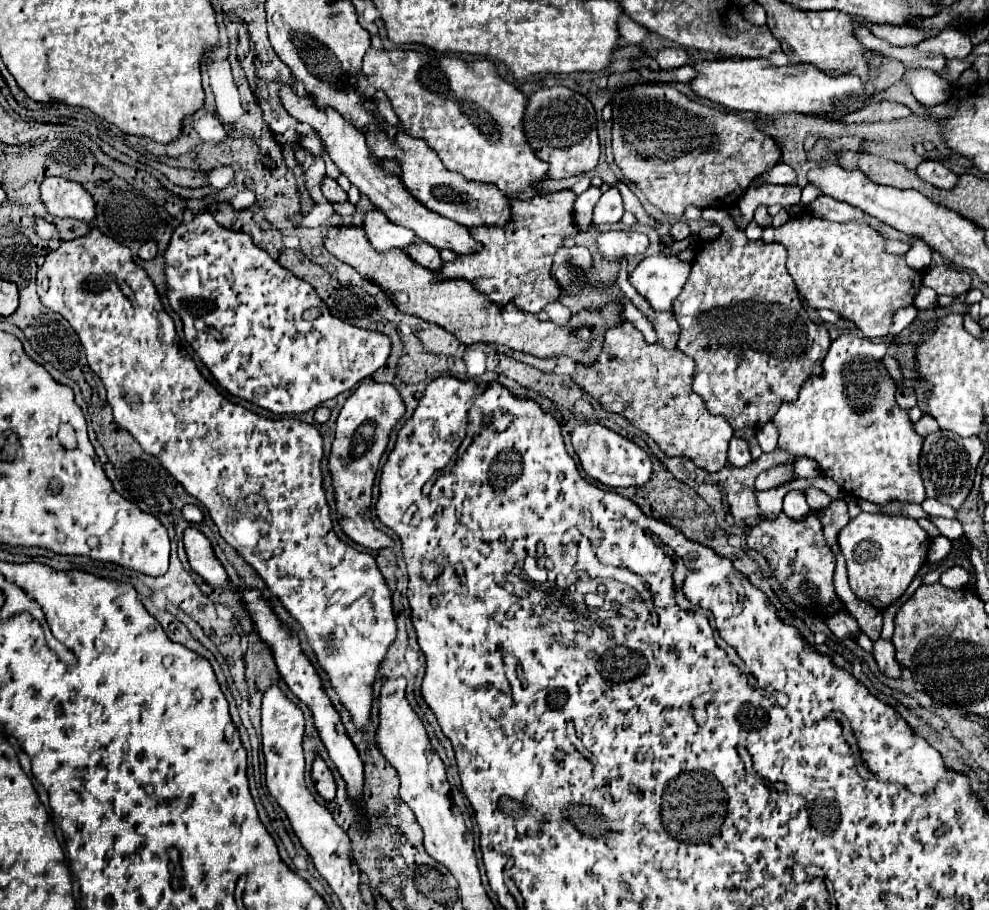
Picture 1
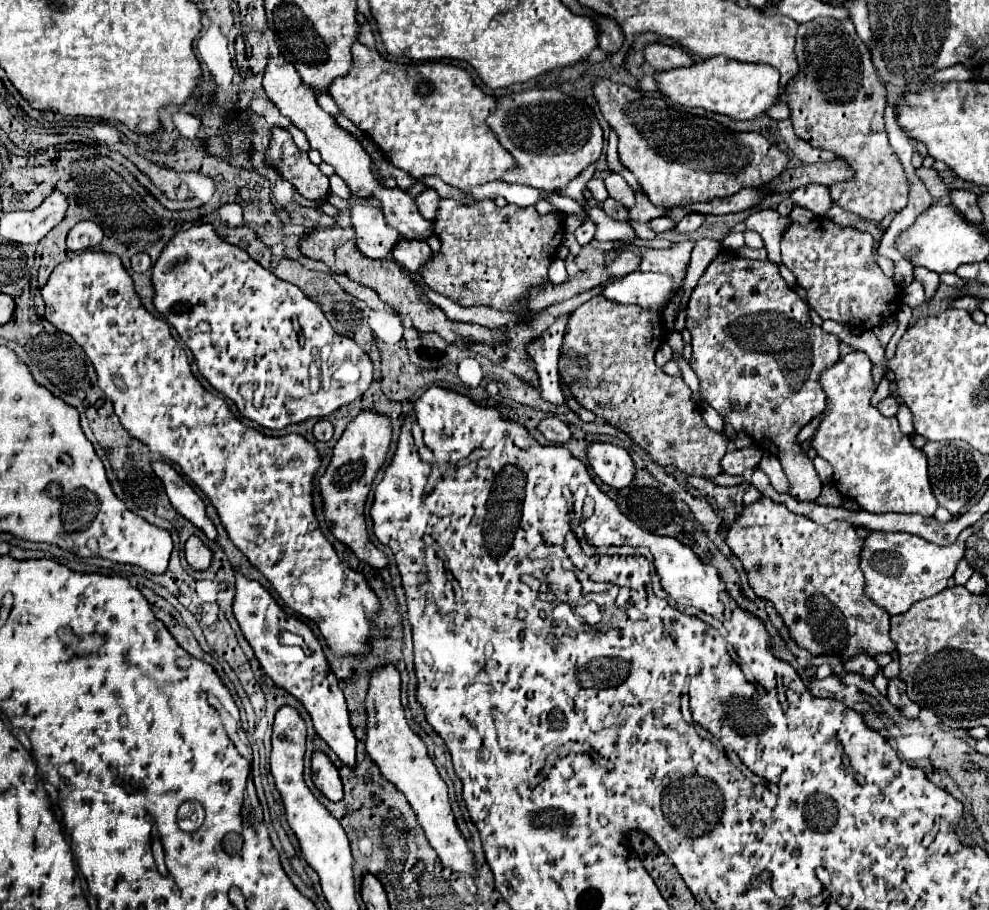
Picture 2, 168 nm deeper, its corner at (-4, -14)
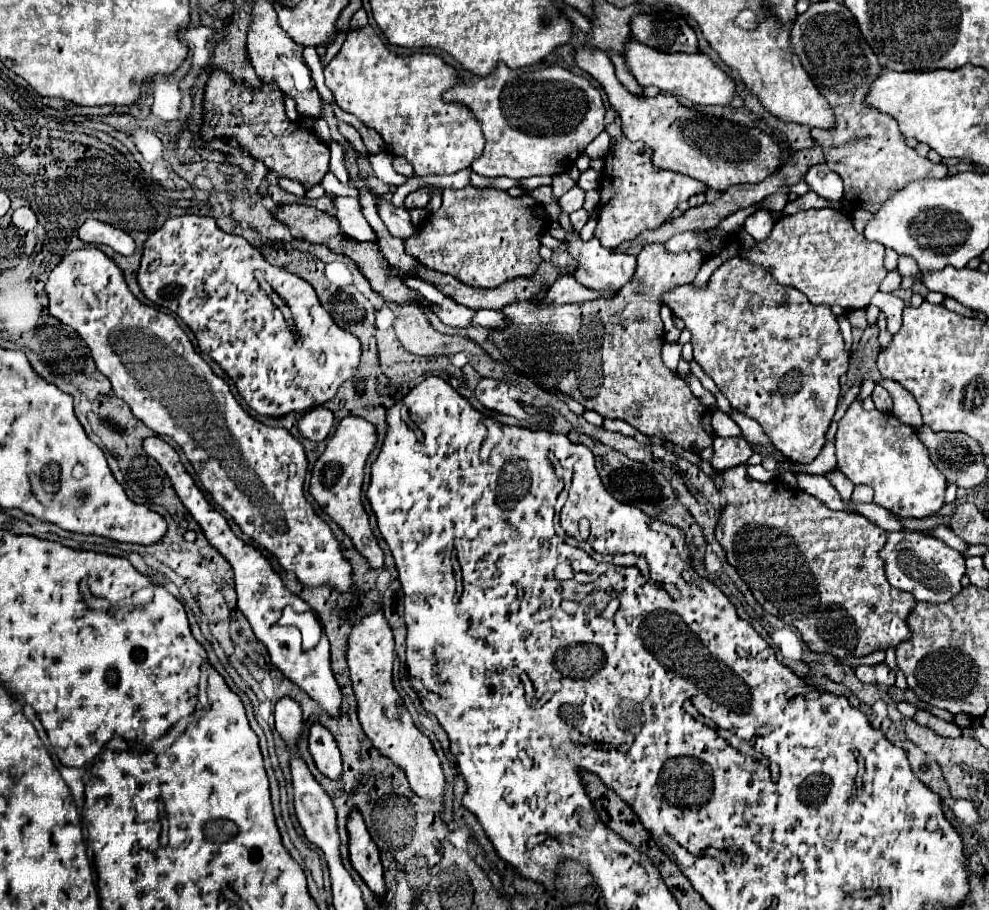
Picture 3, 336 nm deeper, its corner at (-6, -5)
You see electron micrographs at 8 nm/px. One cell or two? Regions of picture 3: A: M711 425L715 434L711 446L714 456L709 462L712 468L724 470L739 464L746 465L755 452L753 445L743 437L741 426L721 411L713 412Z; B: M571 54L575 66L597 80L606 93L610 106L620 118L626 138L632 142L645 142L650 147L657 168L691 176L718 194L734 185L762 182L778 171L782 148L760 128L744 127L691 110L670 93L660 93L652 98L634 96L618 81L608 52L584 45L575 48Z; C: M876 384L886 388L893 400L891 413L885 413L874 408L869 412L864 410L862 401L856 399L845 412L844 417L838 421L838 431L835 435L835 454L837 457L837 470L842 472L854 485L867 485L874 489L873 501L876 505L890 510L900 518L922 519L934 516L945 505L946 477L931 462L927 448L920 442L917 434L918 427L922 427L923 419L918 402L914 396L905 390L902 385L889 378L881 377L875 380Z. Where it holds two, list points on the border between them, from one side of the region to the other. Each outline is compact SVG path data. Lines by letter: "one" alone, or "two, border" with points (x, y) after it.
A: two, border (715, 437), (729, 436), (742, 437)
B: one
C: two, border (890, 413), (906, 425), (911, 425), (916, 429)

